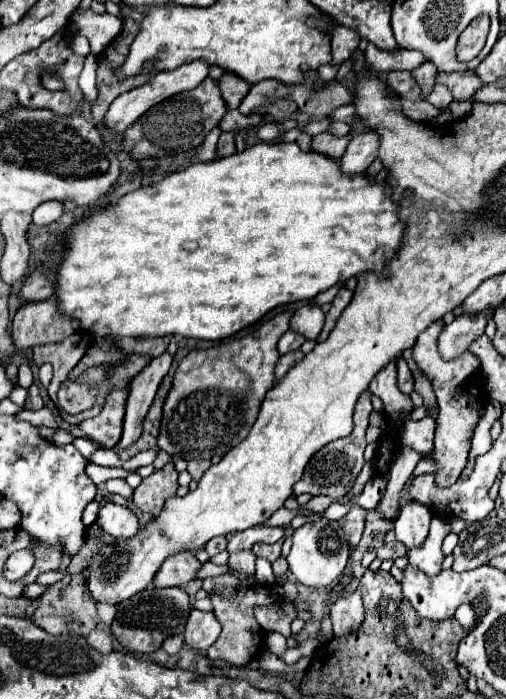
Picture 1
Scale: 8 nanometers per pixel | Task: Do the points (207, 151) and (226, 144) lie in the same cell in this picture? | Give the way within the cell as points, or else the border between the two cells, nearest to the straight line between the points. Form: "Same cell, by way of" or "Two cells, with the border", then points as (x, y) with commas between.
Two cells, with the border (215, 159), (216, 147), (221, 132)

